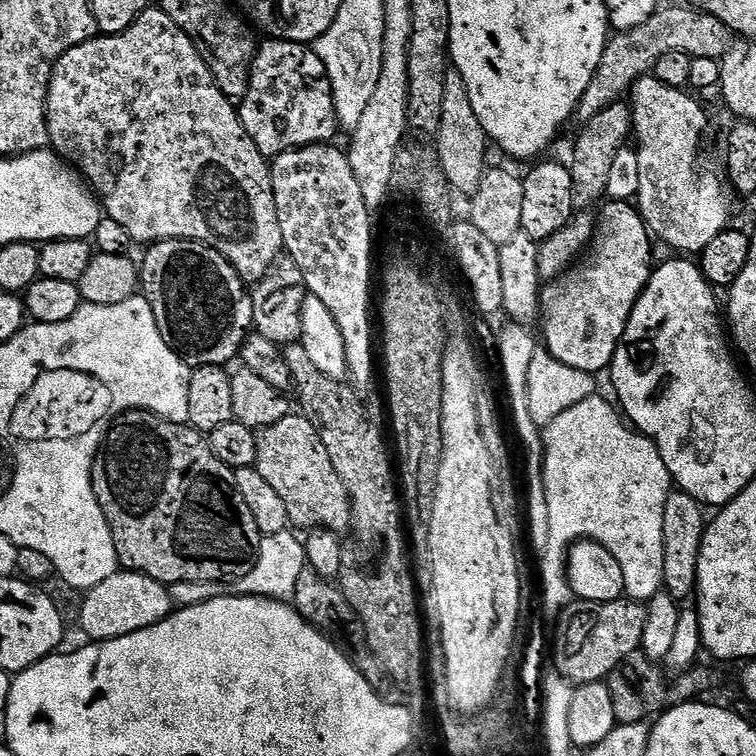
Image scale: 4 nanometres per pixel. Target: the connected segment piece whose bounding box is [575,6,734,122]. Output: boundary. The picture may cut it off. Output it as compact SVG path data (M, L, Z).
M685 6L685 8L657 7L656 13L642 26L629 32L616 32L604 47L602 62L590 82L586 86L586 94L582 94L580 107L576 109L575 119L587 122L596 114L602 114L614 103L623 101L631 93L633 85L644 76L655 73L658 58L665 54L686 54L693 60L710 58L721 61L726 53L732 49L734 34L718 18L699 8Z

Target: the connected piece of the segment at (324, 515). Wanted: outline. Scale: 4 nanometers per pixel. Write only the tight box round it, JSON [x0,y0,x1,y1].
[255,414,352,534]

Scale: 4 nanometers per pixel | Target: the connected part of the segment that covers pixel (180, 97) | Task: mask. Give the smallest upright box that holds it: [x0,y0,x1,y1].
[48,6,284,282]

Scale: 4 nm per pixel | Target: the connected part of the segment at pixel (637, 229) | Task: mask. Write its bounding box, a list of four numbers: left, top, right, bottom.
[540,200,654,374]

